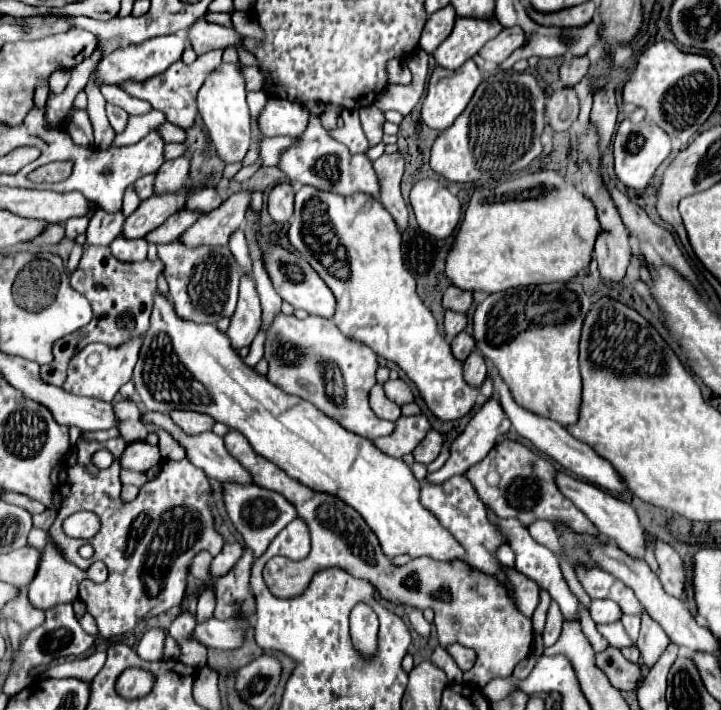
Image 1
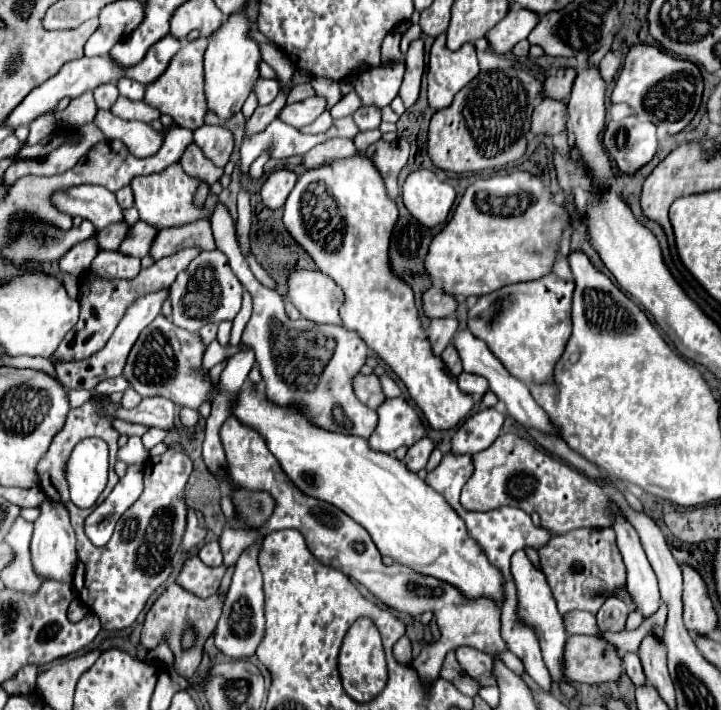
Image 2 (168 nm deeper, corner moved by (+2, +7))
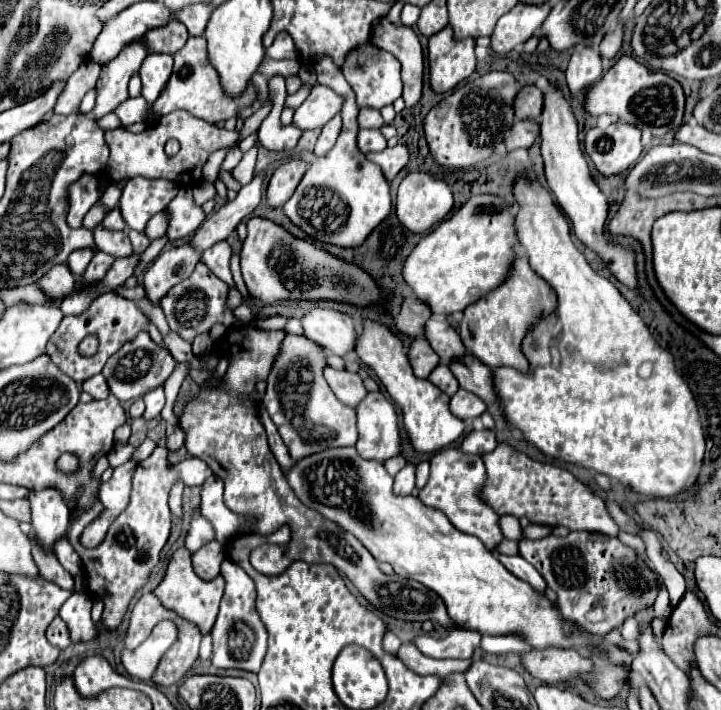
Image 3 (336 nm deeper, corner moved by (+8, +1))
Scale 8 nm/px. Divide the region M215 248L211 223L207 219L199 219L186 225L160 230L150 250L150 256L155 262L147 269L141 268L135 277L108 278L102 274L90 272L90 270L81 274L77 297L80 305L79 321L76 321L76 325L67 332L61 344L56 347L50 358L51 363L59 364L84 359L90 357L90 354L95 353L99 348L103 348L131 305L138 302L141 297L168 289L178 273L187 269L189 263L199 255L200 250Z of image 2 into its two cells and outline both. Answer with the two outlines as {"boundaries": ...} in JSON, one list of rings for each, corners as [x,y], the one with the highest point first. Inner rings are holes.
{"boundaries":[[[[207,219],[160,230],[151,246],[150,256],[154,260],[159,260],[185,248],[200,250],[216,248],[211,223]]],[[[198,248],[182,249],[182,251],[155,260],[153,265],[147,269],[141,268],[140,272],[132,278],[108,278],[102,274],[90,272],[90,270],[81,274],[77,297],[80,305],[79,321],[76,321],[76,325],[67,332],[61,344],[56,347],[50,358],[51,363],[59,364],[84,359],[90,357],[90,354],[95,353],[99,348],[103,348],[131,305],[138,302],[141,297],[168,289],[178,273],[184,272],[199,252]]]]}

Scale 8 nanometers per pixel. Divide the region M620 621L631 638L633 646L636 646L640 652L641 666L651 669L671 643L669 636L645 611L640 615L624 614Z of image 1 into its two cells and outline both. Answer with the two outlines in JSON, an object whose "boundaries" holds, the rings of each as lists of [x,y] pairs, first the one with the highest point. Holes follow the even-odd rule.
{"boundaries":[[[[647,612],[640,614],[641,630],[636,642],[636,648],[640,652],[640,664],[651,669],[661,658],[662,652],[668,648],[671,640],[665,630],[661,628],[656,620],[651,619]]],[[[631,614],[631,615],[622,615],[621,617],[621,624],[623,624],[625,631],[629,635],[629,638],[631,638],[631,642],[633,642],[633,646],[637,646],[636,642],[639,637],[639,632],[641,628],[641,619],[640,615],[637,614]]]]}

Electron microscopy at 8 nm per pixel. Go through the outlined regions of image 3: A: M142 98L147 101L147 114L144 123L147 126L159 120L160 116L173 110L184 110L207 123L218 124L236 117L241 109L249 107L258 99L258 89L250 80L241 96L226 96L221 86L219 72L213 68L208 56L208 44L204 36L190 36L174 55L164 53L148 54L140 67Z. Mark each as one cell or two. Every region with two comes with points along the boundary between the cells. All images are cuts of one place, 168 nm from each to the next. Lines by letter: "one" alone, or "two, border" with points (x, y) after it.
A: two, border (174, 55), (167, 84), (152, 106), (160, 115)

